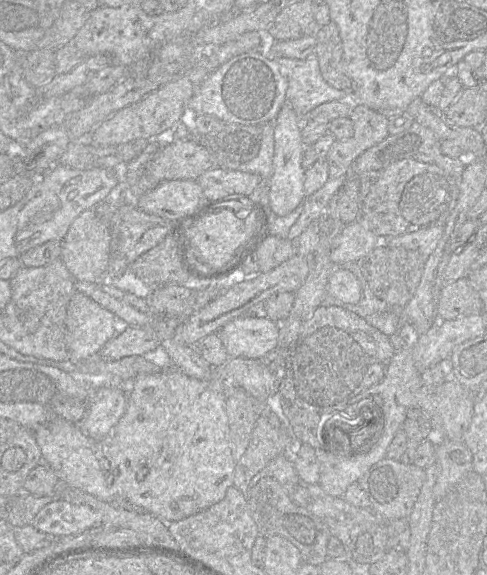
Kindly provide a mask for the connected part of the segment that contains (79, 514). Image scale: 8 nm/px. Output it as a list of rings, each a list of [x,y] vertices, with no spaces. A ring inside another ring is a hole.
[[[55,497],[40,509],[32,525],[43,533],[64,537],[104,524],[102,515],[90,506]]]

